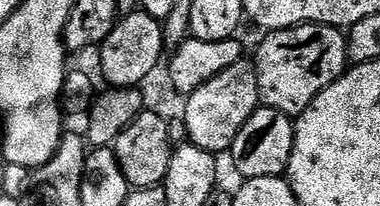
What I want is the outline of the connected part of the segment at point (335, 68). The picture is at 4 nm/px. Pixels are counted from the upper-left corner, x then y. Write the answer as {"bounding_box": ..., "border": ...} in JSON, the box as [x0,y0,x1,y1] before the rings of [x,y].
{"bounding_box":[255,24,347,118],"border":[[[298,24],[295,28],[270,31],[266,36],[269,37],[258,46],[257,56],[255,55],[260,103],[264,107],[279,110],[290,118],[301,116],[324,88],[334,84],[347,71],[347,36],[340,28],[333,28],[329,24]]]}

